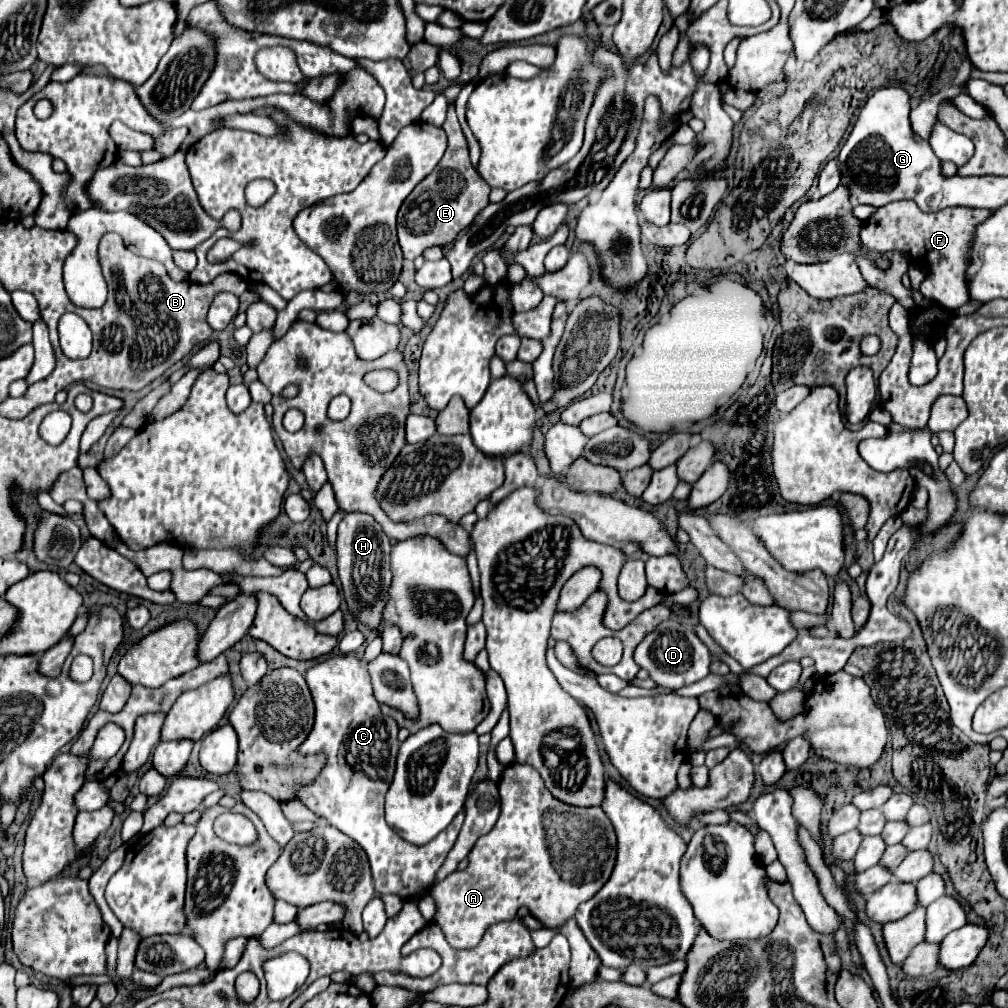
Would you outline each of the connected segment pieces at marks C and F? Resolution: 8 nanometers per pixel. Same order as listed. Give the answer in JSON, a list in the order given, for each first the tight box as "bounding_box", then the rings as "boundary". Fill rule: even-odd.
[{"bounding_box":[294,654,464,900],"boundary":[[[340,654],[312,666],[304,676],[314,698],[316,716],[312,734],[308,734],[296,752],[322,752],[326,756],[326,764],[318,774],[316,784],[304,784],[304,788],[296,792],[294,800],[300,800],[308,810],[326,818],[328,824],[336,826],[362,846],[372,866],[376,894],[396,894],[402,900],[412,900],[416,894],[426,892],[434,884],[436,872],[442,868],[458,838],[464,822],[464,808],[446,830],[424,846],[400,840],[400,836],[396,836],[384,820],[384,794],[392,784],[396,754],[400,748],[398,724],[380,712],[366,664],[356,656]]]},{"bounding_box":[860,200,992,310],"boundary":[[[898,200],[878,208],[878,212],[866,220],[860,232],[860,240],[864,250],[880,268],[888,268],[888,260],[878,256],[880,252],[888,250],[906,252],[916,264],[926,268],[927,276],[920,286],[922,294],[934,302],[939,302],[948,310],[956,310],[970,300],[965,272],[976,224],[982,224],[990,214],[992,210],[984,208],[972,210],[964,206],[944,208],[934,214],[924,214],[916,204],[912,204],[912,200]]]}]

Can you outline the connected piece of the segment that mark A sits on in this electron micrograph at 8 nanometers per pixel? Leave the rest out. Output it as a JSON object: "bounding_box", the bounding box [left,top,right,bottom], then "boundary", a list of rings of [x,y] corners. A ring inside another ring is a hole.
{"bounding_box":[430,764,616,950],"boundary":[[[508,764],[498,780],[498,790],[502,808],[498,822],[472,848],[466,870],[448,874],[448,878],[440,880],[430,892],[438,908],[432,922],[440,924],[448,944],[458,950],[474,948],[482,940],[488,926],[514,920],[520,906],[526,906],[546,928],[564,924],[574,916],[578,904],[586,902],[602,888],[602,884],[610,878],[616,860],[616,834],[602,808],[580,808],[556,800],[548,788],[544,788],[544,780],[530,764]]]}

